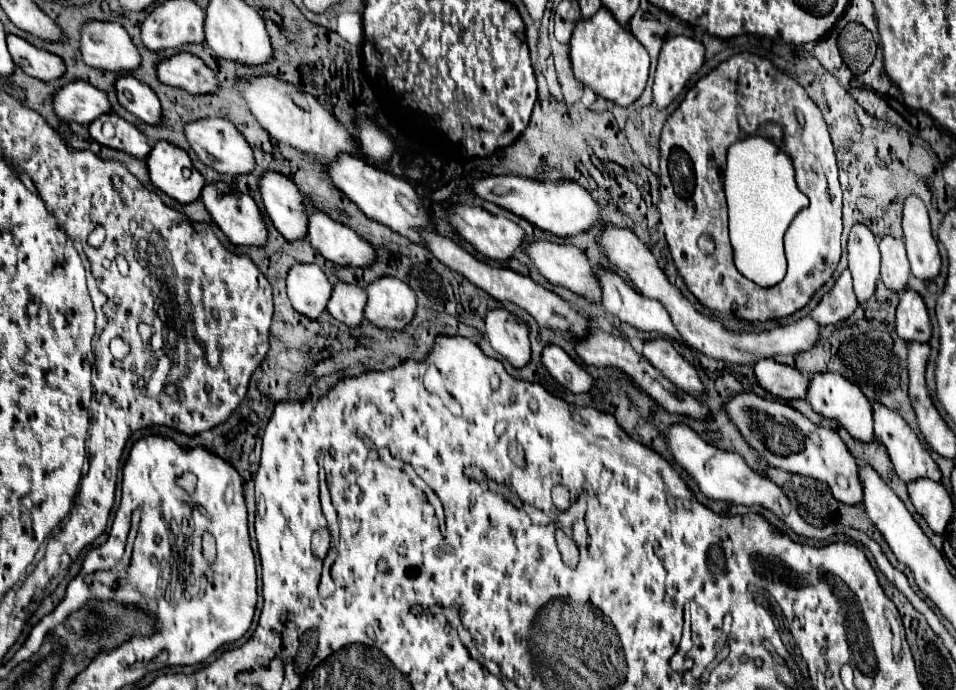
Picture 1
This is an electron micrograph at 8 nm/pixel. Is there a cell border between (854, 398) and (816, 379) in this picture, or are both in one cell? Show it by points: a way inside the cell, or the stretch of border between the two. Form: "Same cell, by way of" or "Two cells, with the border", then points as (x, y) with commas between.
Same cell, by way of (835, 386)

